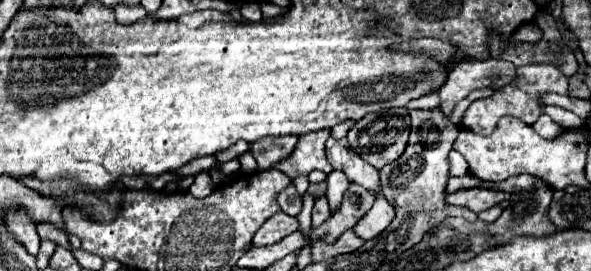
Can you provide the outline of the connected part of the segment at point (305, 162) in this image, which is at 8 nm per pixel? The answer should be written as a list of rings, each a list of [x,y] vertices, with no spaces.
[[[318,130],[318,132],[308,132],[298,138],[298,144],[294,152],[274,164],[280,172],[286,172],[290,178],[296,178],[300,174],[310,174],[312,170],[322,170],[324,174],[330,174],[334,168],[326,160],[324,152],[324,142],[330,136],[330,130]]]

